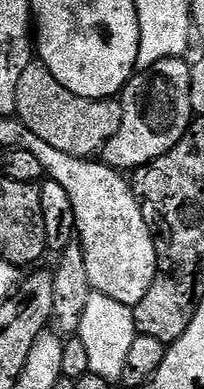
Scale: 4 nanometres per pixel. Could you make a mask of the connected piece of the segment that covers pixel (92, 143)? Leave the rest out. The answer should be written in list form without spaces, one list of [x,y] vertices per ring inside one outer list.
[[[39,61],[29,63],[26,69],[22,69],[22,78],[18,81],[18,93],[16,94],[16,115],[28,126],[30,133],[38,133],[42,141],[54,145],[54,149],[62,149],[62,153],[70,153],[79,159],[92,159],[103,152],[104,147],[118,133],[118,125],[122,125],[122,105],[119,98],[110,99],[87,99],[70,93],[46,69]]]

